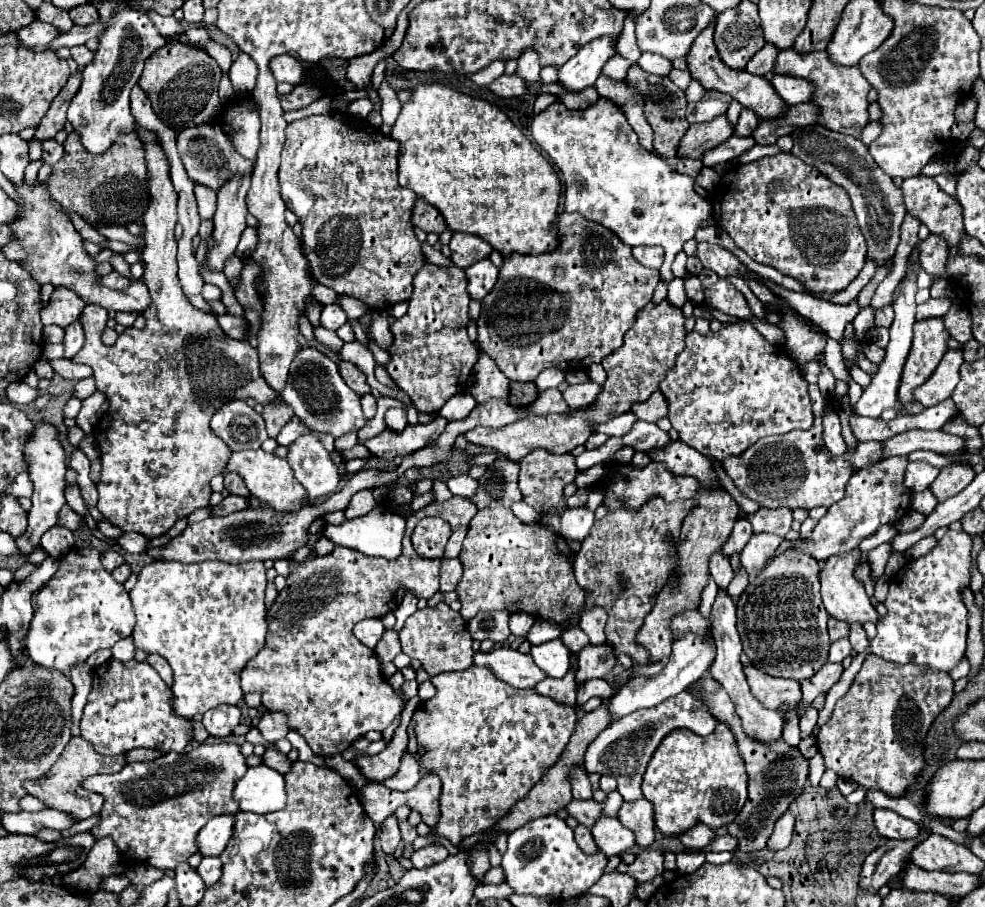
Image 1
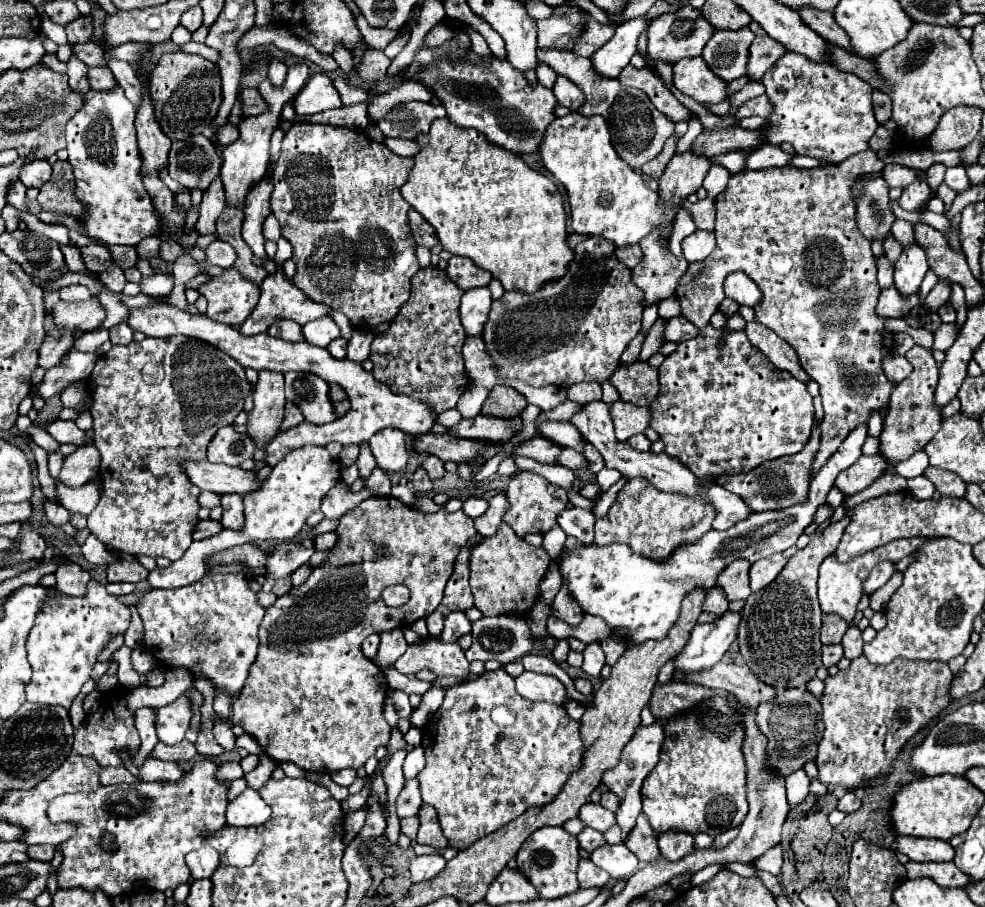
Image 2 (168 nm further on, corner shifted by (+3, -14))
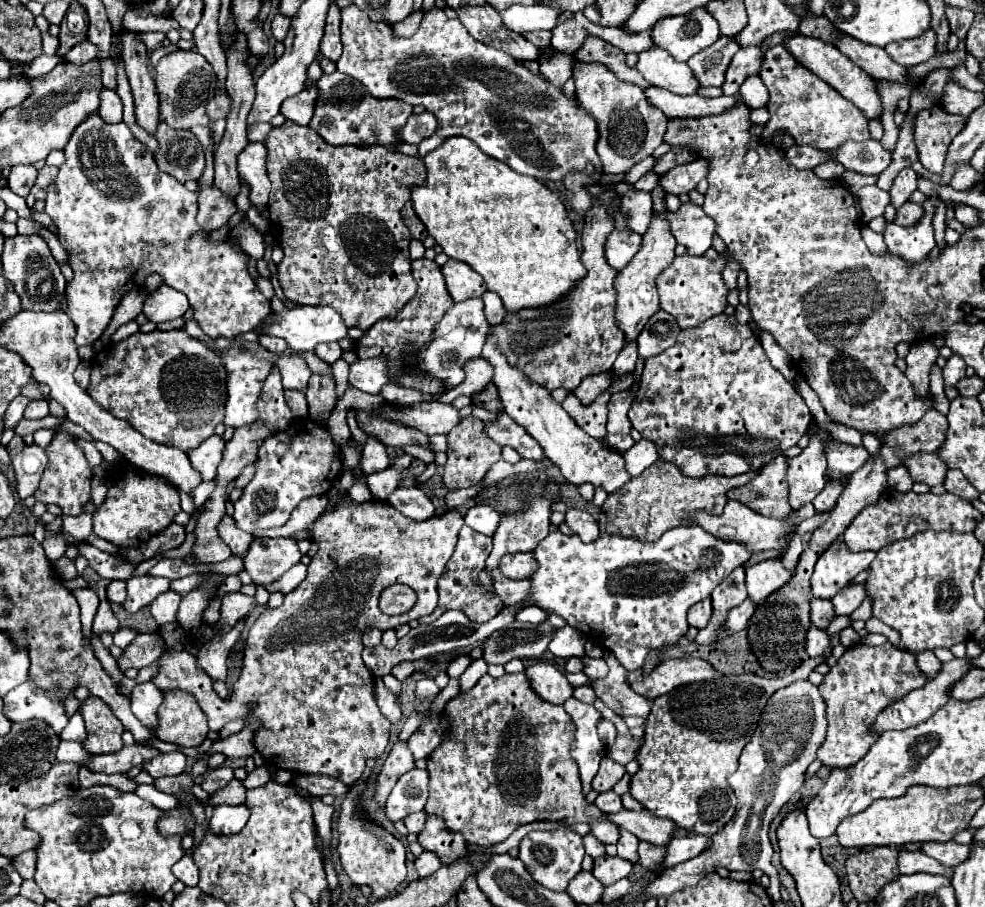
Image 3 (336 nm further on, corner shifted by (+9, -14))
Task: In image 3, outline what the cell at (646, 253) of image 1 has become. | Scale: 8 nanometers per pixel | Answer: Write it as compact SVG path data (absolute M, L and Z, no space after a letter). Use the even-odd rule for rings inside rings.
M613 231L605 243L605 259L613 269L621 271L639 251L639 247L641 235L633 231Z

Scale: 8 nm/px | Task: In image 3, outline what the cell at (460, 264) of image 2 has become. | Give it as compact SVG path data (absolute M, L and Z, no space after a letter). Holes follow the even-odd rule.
M449 259L443 267L443 277L447 283L447 291L455 303L465 301L469 297L481 297L485 291L485 281L477 271L473 271L467 263L457 259Z

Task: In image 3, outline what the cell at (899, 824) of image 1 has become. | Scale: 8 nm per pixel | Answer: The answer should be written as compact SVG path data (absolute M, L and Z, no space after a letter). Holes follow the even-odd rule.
M955 841L947 843L923 843L921 851L933 859L937 859L945 867L955 867L969 855L969 845L959 845Z

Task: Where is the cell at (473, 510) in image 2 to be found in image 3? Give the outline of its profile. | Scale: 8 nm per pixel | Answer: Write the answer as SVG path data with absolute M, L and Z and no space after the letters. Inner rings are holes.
M475 505L465 513L465 525L483 535L493 535L499 525L499 513L489 505Z

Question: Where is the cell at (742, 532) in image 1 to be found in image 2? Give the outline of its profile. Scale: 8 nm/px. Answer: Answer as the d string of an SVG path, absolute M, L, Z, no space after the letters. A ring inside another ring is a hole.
M739 559L719 575L717 587L725 593L725 599L731 601L745 601L751 595L749 589L749 567L751 563L745 563L745 559Z

